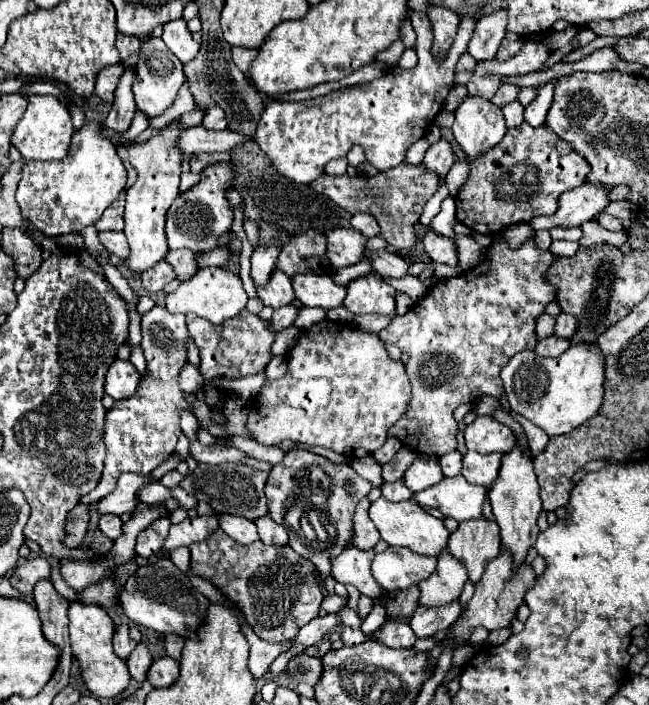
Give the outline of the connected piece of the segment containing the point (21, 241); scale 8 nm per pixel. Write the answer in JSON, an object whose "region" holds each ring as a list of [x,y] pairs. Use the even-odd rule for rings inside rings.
{"region":[[[5,227],[3,229],[3,241],[1,249],[13,259],[13,267],[17,277],[27,279],[31,277],[37,267],[41,265],[41,247],[33,243],[31,237],[27,237],[21,229]]]}

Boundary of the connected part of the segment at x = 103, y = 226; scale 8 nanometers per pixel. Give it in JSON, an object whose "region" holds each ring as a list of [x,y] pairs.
{"region":[[[121,195],[121,199],[113,201],[105,209],[103,217],[95,223],[97,231],[123,231],[123,207],[125,207],[125,199]]]}

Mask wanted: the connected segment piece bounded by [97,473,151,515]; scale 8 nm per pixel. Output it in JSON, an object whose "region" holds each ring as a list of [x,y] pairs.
{"region":[[[133,473],[121,475],[117,479],[115,489],[97,501],[97,513],[101,513],[101,515],[129,513],[137,505],[137,499],[135,499],[137,487],[143,487],[145,483],[151,483],[151,479],[147,475],[133,475]]]}

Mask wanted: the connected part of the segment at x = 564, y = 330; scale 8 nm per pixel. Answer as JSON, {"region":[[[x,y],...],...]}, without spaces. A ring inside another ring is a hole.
{"region":[[[559,313],[555,317],[555,337],[565,337],[569,339],[569,335],[573,335],[573,327],[577,327],[577,319],[573,319],[571,315],[565,315],[565,313]]]}

